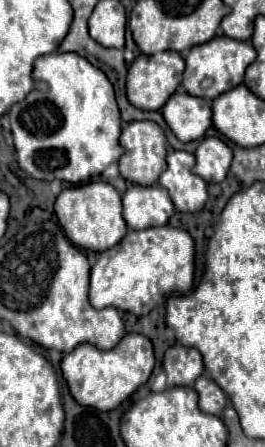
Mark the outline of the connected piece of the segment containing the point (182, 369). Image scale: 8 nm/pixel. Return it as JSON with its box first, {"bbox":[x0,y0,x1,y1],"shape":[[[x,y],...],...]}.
{"bbox":[164,345,204,387],"shape":[[[174,345],[164,355],[164,371],[168,375],[168,387],[194,385],[194,381],[204,373],[202,355],[196,349]]]}

